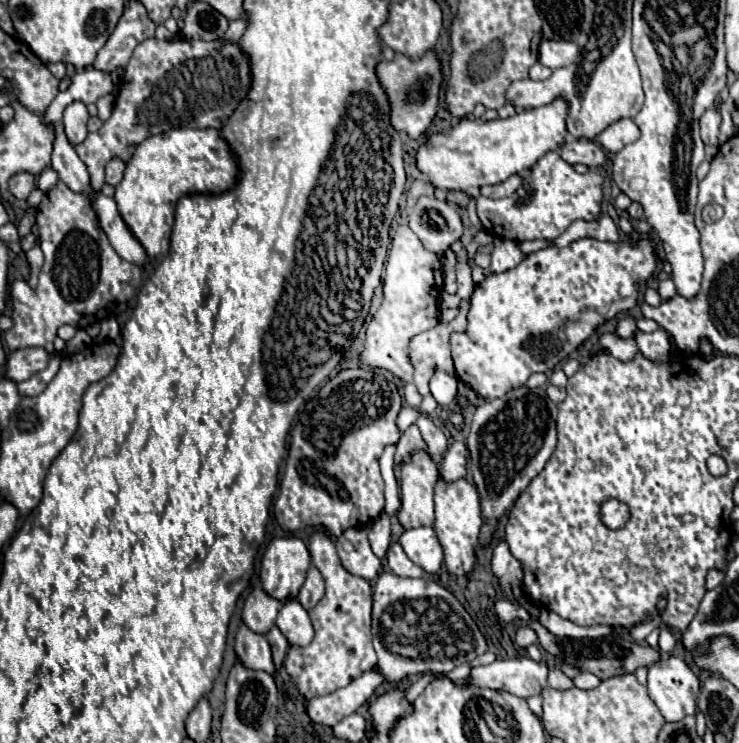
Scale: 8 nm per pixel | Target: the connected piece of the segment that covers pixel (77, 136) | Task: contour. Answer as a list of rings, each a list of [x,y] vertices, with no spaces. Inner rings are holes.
[[[74,101],[72,105],[68,105],[68,109],[64,111],[64,127],[66,127],[66,135],[68,141],[72,145],[80,143],[86,139],[88,131],[86,131],[86,121],[88,121],[88,109],[82,101]]]

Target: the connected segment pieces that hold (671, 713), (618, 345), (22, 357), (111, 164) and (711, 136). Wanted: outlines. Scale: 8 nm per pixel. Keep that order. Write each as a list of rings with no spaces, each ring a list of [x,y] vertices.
[[[676,655],[662,657],[648,669],[648,695],[666,721],[694,715],[699,691],[700,679]]]
[[[602,333],[600,335],[600,345],[604,349],[608,349],[614,357],[620,357],[622,361],[628,361],[628,357],[636,355],[636,343],[634,339],[624,339],[616,333]]]
[[[42,347],[18,349],[18,351],[10,353],[10,357],[8,357],[6,377],[10,377],[16,383],[26,381],[32,375],[36,375],[38,371],[46,369],[48,361],[50,361],[50,353],[46,349],[42,349]]]
[[[120,159],[108,161],[108,165],[106,165],[106,183],[112,185],[112,187],[116,187],[116,185],[122,181],[124,167],[126,167],[126,165],[124,165]]]
[[[708,109],[708,111],[700,117],[700,135],[702,135],[702,141],[704,141],[706,145],[714,145],[714,147],[720,145],[720,141],[718,141],[720,123],[722,123],[722,117],[720,117],[718,109]]]

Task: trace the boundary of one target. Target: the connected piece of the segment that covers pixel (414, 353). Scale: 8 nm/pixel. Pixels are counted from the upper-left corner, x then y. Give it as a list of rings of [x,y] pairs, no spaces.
[[[468,301],[460,303],[460,313],[454,317],[448,325],[436,325],[434,329],[416,335],[410,341],[410,361],[416,369],[414,373],[414,385],[424,395],[424,401],[420,405],[420,411],[430,415],[438,407],[434,397],[430,395],[428,381],[434,369],[442,369],[454,375],[452,369],[452,357],[450,357],[450,333],[454,331],[466,331],[466,315],[468,315]]]

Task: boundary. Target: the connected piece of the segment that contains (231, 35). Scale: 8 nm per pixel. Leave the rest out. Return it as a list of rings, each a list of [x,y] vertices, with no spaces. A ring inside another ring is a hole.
[[[248,19],[230,21],[230,27],[228,27],[228,33],[224,35],[224,41],[238,41],[244,35],[246,27],[248,27]]]

